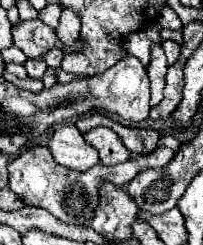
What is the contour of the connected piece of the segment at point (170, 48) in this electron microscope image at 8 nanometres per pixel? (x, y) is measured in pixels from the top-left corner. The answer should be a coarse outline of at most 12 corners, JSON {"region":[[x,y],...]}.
{"region":[[163,41],[167,63],[177,63],[181,47],[175,41]]}

